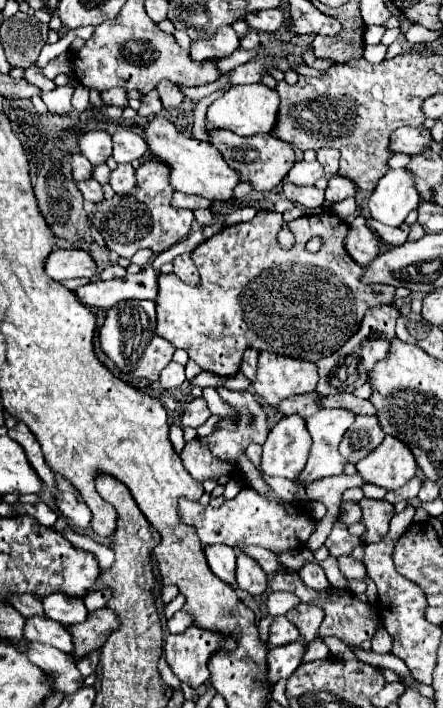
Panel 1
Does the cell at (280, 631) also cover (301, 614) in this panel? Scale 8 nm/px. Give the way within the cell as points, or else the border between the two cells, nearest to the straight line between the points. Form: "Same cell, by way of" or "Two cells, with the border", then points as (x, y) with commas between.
Two cells, with the border (285, 616), (300, 630), (303, 640)

